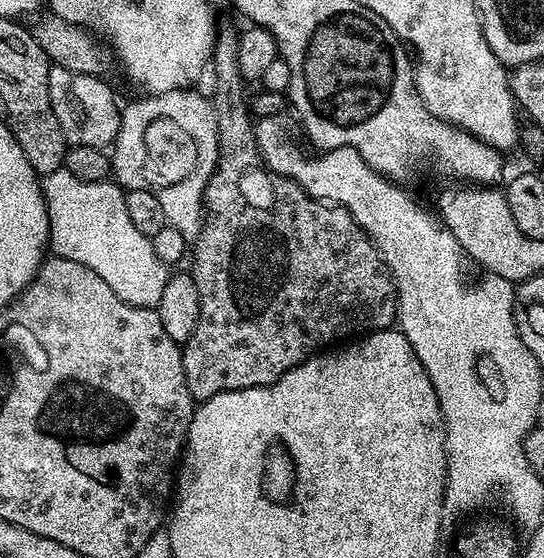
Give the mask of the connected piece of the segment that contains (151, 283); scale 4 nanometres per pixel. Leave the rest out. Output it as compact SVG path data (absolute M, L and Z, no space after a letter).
M64 167L43 177L42 187L44 205L48 211L48 239L51 251L62 258L70 258L70 262L82 262L82 266L94 270L94 274L98 274L98 278L102 278L102 282L106 282L106 286L110 286L110 290L114 290L114 294L118 294L122 302L134 304L139 308L155 308L162 298L170 268L162 262L162 258L158 258L158 254L154 254L150 237L142 234L131 222L127 214L125 189L111 179L86 182L82 178L74 178L74 174L70 174L70 170Z

